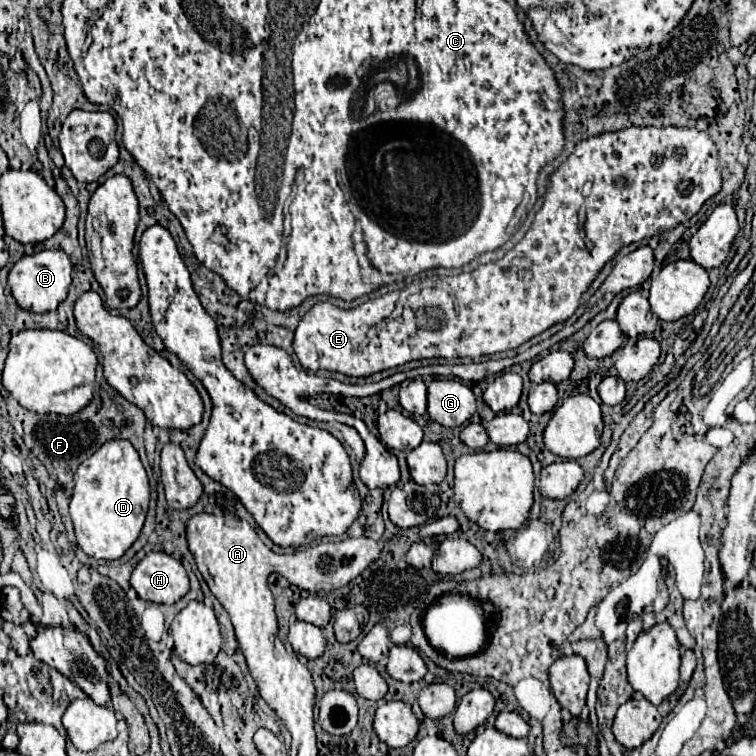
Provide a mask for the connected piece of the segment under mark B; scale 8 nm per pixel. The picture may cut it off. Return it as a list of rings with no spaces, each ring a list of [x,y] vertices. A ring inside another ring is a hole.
[[[42,249],[32,255],[24,255],[14,263],[14,267],[8,273],[8,287],[12,289],[16,303],[22,309],[28,309],[34,313],[54,311],[66,299],[70,281],[72,281],[70,257],[58,249]]]

